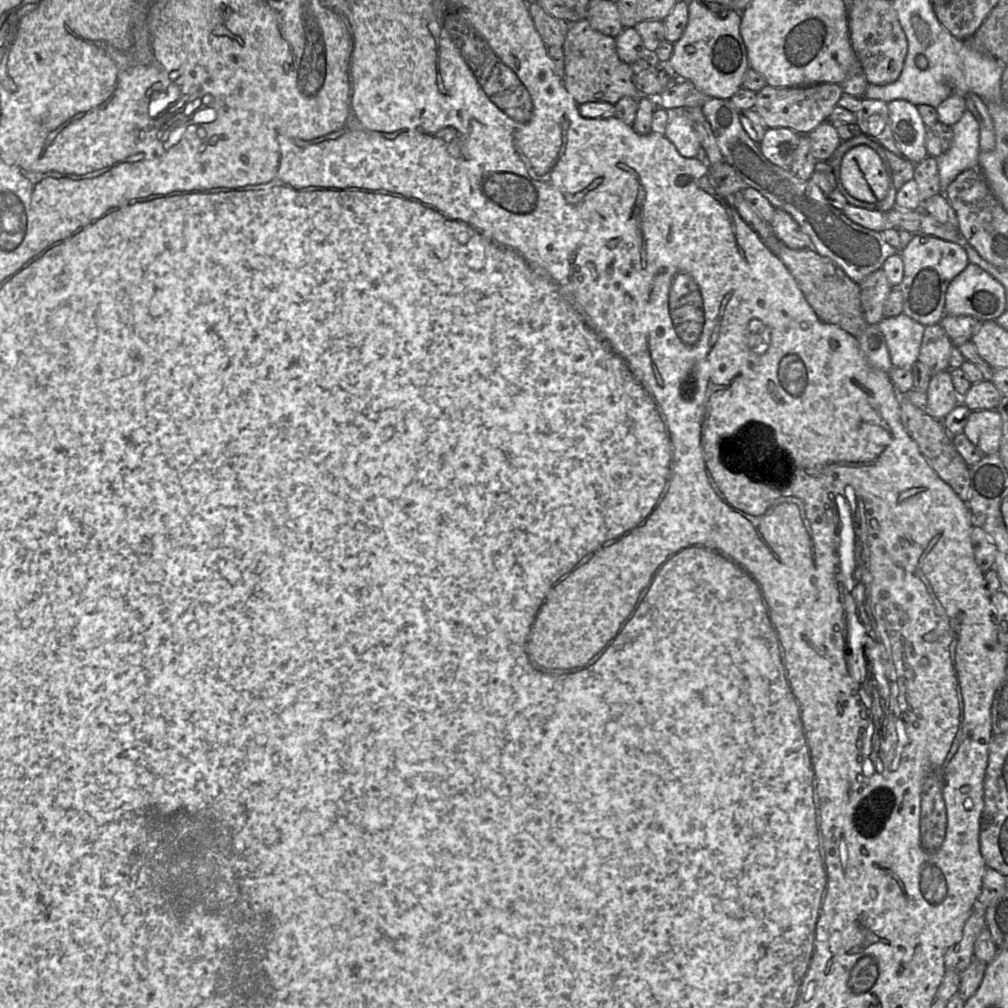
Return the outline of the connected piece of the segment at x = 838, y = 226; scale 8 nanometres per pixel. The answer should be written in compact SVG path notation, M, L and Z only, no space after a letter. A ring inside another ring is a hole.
M709 98L704 105L701 107L702 108L702 113L705 116L705 118L707 119L707 121L710 124L711 130L713 132L713 135L715 137L717 146L720 150L720 153L722 155L722 162L727 163L728 165L730 165L736 172L736 174L741 178L741 180L743 181L743 183L745 184L746 187L750 187L753 188L755 190L757 190L762 196L764 196L769 202L770 204L775 208L775 209L780 209L783 210L785 212L787 212L788 214L790 214L792 216L792 218L796 221L796 223L799 225L801 231L803 233L805 233L806 235L809 236L810 240L811 240L811 244L812 244L812 248L821 256L828 258L830 261L832 261L835 265L837 265L839 268L841 268L843 270L843 272L855 283L859 284L867 275L873 273L874 271L882 268L885 260L894 255L899 253L899 251L892 247L891 245L889 245L883 238L882 233L877 232L877 231L873 231L867 228L864 228L854 222L852 222L850 219L848 219L844 213L842 212L842 210L839 210L835 207L833 207L827 200L826 196L824 195L824 193L820 190L820 188L817 186L817 184L815 183L815 181L813 180L813 175L810 179L808 180L802 180L798 177L796 177L795 175L793 175L789 169L785 169L782 167L779 167L773 163L771 163L769 160L767 160L763 154L760 151L759 148L759 144L756 144L749 136L748 134L745 132L745 130L743 129L739 118L738 118L738 114L739 111L731 102L730 99L720 99L720 98Z

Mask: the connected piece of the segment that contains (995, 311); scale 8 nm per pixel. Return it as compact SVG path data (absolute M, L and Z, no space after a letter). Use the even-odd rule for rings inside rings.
M969 263L949 284L945 314L995 320L1007 309L1003 285L976 264Z

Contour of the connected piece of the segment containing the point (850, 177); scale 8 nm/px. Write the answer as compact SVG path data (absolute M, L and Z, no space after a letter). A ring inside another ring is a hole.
M865 145L845 153L840 164L840 180L850 196L867 203L882 201L890 184L882 159Z

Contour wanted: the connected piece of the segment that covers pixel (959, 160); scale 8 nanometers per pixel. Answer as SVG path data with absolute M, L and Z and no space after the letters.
M967 109L951 128L951 146L936 158L942 193L961 172L978 167L980 131L977 120Z

